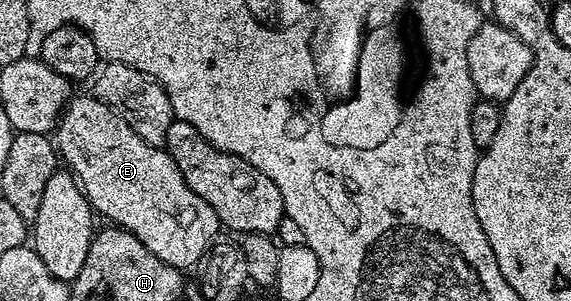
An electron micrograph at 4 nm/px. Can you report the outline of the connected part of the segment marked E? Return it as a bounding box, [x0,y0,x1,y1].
[54,95,221,269]

